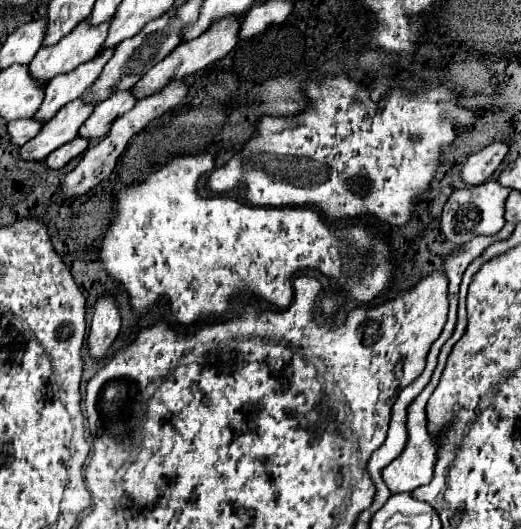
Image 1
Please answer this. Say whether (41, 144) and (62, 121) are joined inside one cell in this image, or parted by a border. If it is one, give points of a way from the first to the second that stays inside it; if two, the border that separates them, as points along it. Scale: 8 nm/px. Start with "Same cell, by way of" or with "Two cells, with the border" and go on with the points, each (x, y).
Same cell, by way of (51, 133)

